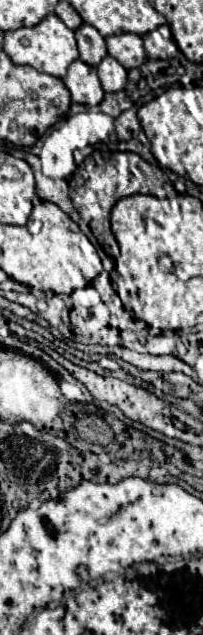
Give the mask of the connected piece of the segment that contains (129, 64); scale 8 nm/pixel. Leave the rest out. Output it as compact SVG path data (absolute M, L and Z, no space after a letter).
M121 33L121 35L111 35L105 41L107 41L109 55L115 57L127 71L139 67L147 59L143 49L143 39L139 35Z

